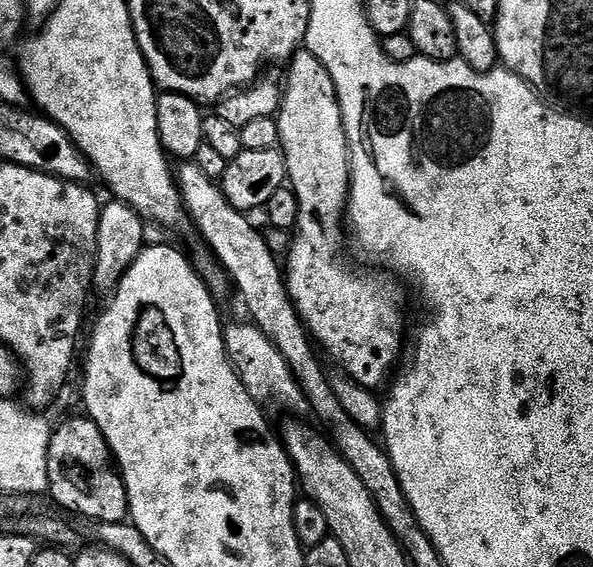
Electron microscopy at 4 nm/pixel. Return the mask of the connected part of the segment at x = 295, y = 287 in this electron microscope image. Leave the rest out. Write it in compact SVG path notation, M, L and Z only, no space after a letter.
M307 49L298 50L288 67L289 80L284 80L281 110L275 118L279 129L279 150L285 156L287 179L299 201L297 226L288 244L289 260L283 263L289 296L310 336L322 348L325 346L329 350L331 358L337 359L341 366L338 368L364 387L377 389L385 378L388 380L394 374L393 366L401 355L401 334L405 331L405 323L401 320L401 287L392 279L392 274L369 271L366 275L356 275L345 264L341 254L345 251L345 235L347 239L349 138L345 135L341 106L337 104L337 90L331 81L331 73L327 73L324 65Z

